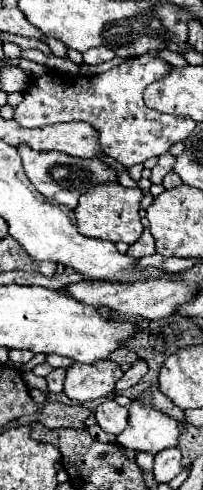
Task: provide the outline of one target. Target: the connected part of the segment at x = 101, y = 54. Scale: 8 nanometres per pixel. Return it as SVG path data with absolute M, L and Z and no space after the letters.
M94 47L94 49L88 49L86 53L84 53L84 63L88 63L88 65L100 65L100 63L104 63L104 61L110 61L110 59L114 59L114 51L110 51L108 47Z

